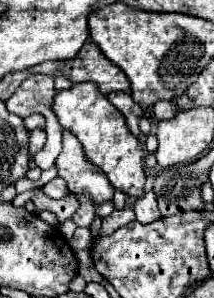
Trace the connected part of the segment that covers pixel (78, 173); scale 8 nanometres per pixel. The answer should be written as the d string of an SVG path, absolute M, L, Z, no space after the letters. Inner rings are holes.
M64 131L62 145L64 147L56 159L56 167L58 167L58 175L68 183L70 191L72 193L80 193L80 191L90 193L90 197L98 205L112 201L114 187L104 177L102 169L98 169L84 157L84 149L78 143L78 139L72 133Z

